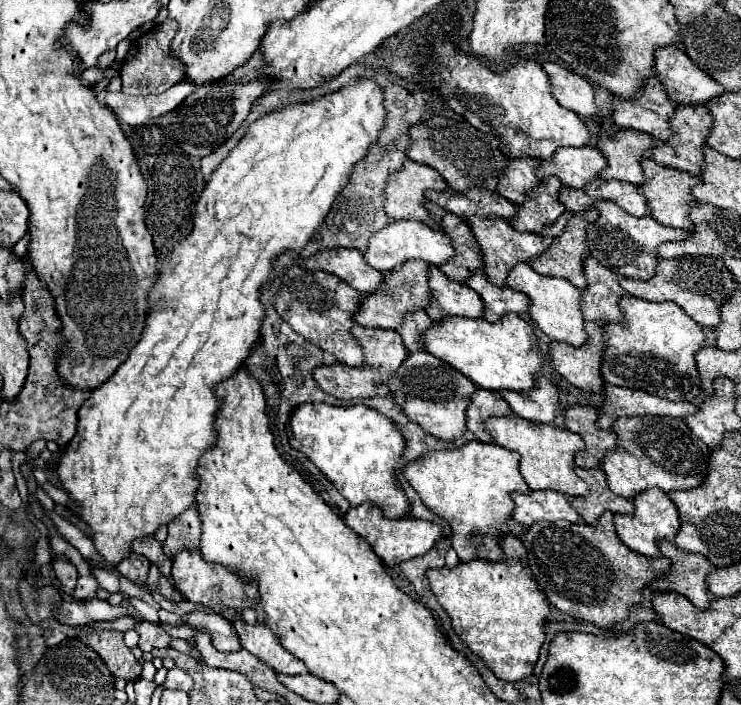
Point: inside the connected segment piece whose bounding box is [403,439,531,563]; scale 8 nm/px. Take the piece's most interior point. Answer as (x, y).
(470, 487)

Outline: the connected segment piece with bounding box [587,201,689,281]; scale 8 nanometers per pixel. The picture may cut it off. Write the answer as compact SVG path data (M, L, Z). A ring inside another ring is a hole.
M597 201L595 207L599 209L599 219L587 231L587 247L597 261L601 261L607 269L611 269L619 277L635 281L651 279L657 273L657 263L659 263L657 247L667 241L689 239L687 231L661 225L653 217L641 217L641 219L633 217L613 201Z

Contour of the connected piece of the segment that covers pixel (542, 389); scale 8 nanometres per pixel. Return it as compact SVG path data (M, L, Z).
M539 377L537 387L529 395L521 395L515 391L501 391L501 397L511 405L515 415L533 423L549 425L555 421L561 409L557 387L547 377Z

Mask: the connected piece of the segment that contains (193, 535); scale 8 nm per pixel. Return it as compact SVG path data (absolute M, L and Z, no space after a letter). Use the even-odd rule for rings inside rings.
M197 503L187 507L177 519L169 523L169 535L163 543L165 555L173 557L179 549L195 549L201 537L201 519L197 513Z

